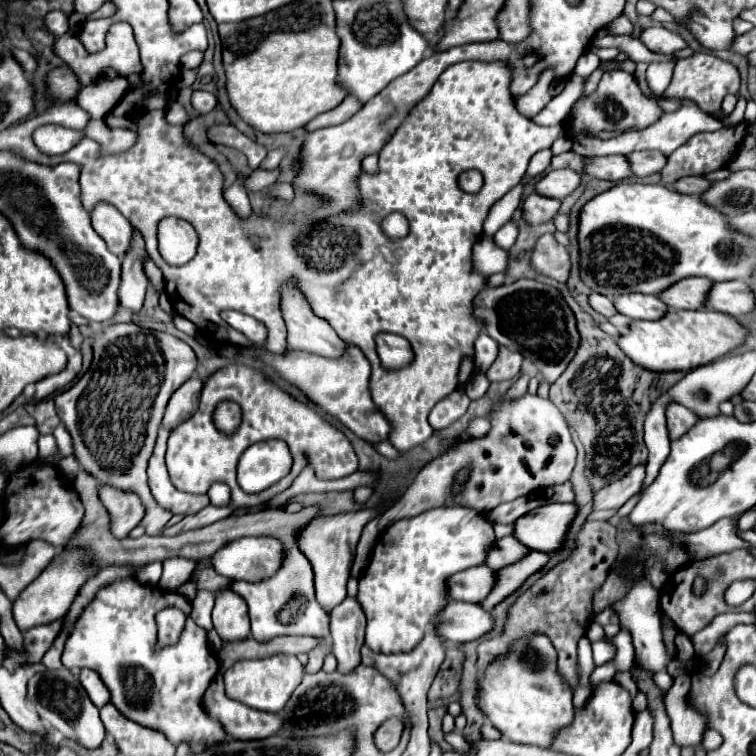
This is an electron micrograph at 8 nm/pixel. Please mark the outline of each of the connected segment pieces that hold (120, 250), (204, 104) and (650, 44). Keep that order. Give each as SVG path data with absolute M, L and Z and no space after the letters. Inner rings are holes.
M98 202L92 208L90 218L92 218L92 228L108 244L110 252L114 252L116 256L124 256L124 252L130 246L132 226L120 214L120 210L110 202Z
M194 90L194 92L192 92L192 108L194 108L198 114L208 114L214 106L216 106L214 94L204 92L204 90Z
M652 26L652 28L642 30L640 40L646 44L648 50L658 52L658 54L672 54L680 48L686 48L686 42L678 34L666 30L662 26Z

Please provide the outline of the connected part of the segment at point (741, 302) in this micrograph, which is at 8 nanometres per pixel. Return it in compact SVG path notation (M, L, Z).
M742 280L716 282L706 294L706 308L730 316L744 316L754 308L754 296Z

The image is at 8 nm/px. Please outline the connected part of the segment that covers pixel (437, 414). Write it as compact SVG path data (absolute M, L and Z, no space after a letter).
M456 388L454 392L450 392L446 398L442 398L434 406L434 418L430 416L430 424L434 424L434 430L442 430L442 428L450 426L454 420L458 420L466 412L468 404L470 404L470 400L464 394L464 390Z

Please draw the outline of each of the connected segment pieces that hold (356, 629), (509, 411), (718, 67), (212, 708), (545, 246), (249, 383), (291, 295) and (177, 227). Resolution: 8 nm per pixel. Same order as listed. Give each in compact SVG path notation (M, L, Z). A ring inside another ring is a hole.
M346 598L330 614L332 654L338 660L338 670L348 672L360 664L360 648L364 646L366 616L356 598Z
M528 392L518 398L504 398L500 396L490 412L490 430L482 438L470 438L464 442L458 442L456 446L442 452L438 458L430 460L414 478L406 494L396 502L390 510L386 510L380 518L380 530L388 528L392 522L398 522L400 518L410 516L420 502L434 500L434 506L444 502L464 502L472 508L476 508L480 514L496 508L500 502L510 502L512 498L520 498L524 494L530 494L532 490L564 484L572 468L576 464L576 446L572 442L570 428L556 408L552 400L530 396ZM470 466L472 478L468 480L466 490L458 498L450 498L450 484L458 468ZM408 504L408 508L406 508ZM408 510L408 514L406 514Z
M694 52L692 56L676 62L674 78L672 78L670 88L666 90L666 98L690 98L704 112L716 114L716 110L720 110L724 96L738 94L738 88L740 88L740 74L738 74L736 66L732 66L730 62L724 62L712 54Z
M220 674L212 680L212 686L204 694L204 708L222 726L226 726L232 738L240 740L268 738L276 734L282 724L280 714L252 710L250 706L244 706L242 702L228 698Z
M544 234L534 246L530 266L538 274L550 276L558 282L566 282L570 272L570 256L566 246L558 244L552 234Z
M224 368L212 374L204 382L198 412L170 432L168 450L166 450L166 466L168 466L170 480L178 490L190 492L190 494L206 494L212 484L224 482L232 490L232 504L236 508L244 508L244 506L264 504L274 494L286 490L306 466L310 466L316 478L320 480L336 480L336 478L344 478L356 472L358 458L350 440L346 440L340 430L332 428L332 424L324 422L310 406L292 400L286 392L282 392L272 382L268 382L262 374L256 374L250 368ZM222 400L234 400L242 408L242 424L232 436L220 434L212 422L214 406ZM268 438L286 440L294 456L294 466L278 484L258 494L248 494L236 482L238 458L250 444L258 440L268 440Z
M292 278L280 286L280 310L282 310L282 318L288 326L288 350L306 350L306 352L320 354L326 358L336 358L344 352L346 344L338 338L338 334L332 330L332 326L328 322L324 322L322 318L318 318L312 312L304 292L300 290L296 280L292 282Z
M164 218L158 224L158 250L172 266L182 266L197 252L198 235L193 226L182 218ZM182 242L184 248L182 248Z

